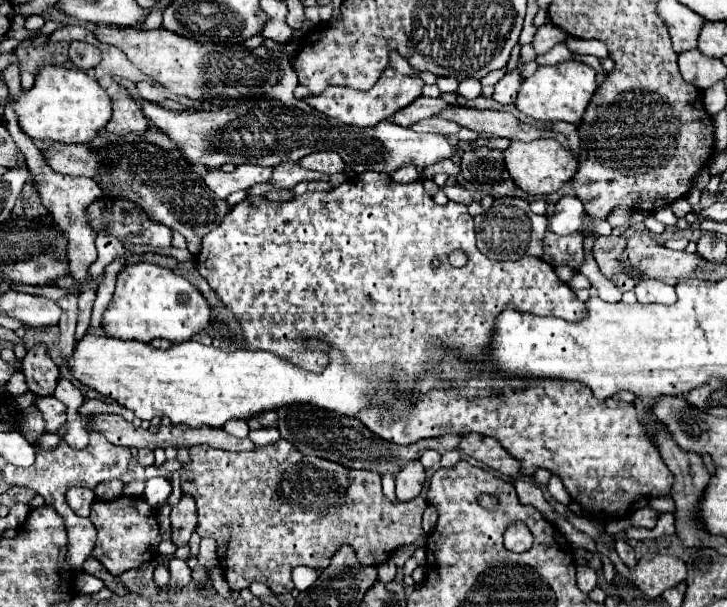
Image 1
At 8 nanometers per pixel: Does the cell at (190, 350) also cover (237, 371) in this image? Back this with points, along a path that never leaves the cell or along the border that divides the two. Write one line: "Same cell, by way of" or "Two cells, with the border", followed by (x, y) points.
Same cell, by way of (214, 363)

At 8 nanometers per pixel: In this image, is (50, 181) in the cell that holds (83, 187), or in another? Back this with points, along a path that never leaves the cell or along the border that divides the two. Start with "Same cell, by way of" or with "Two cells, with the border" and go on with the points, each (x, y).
Same cell, by way of (68, 183)

